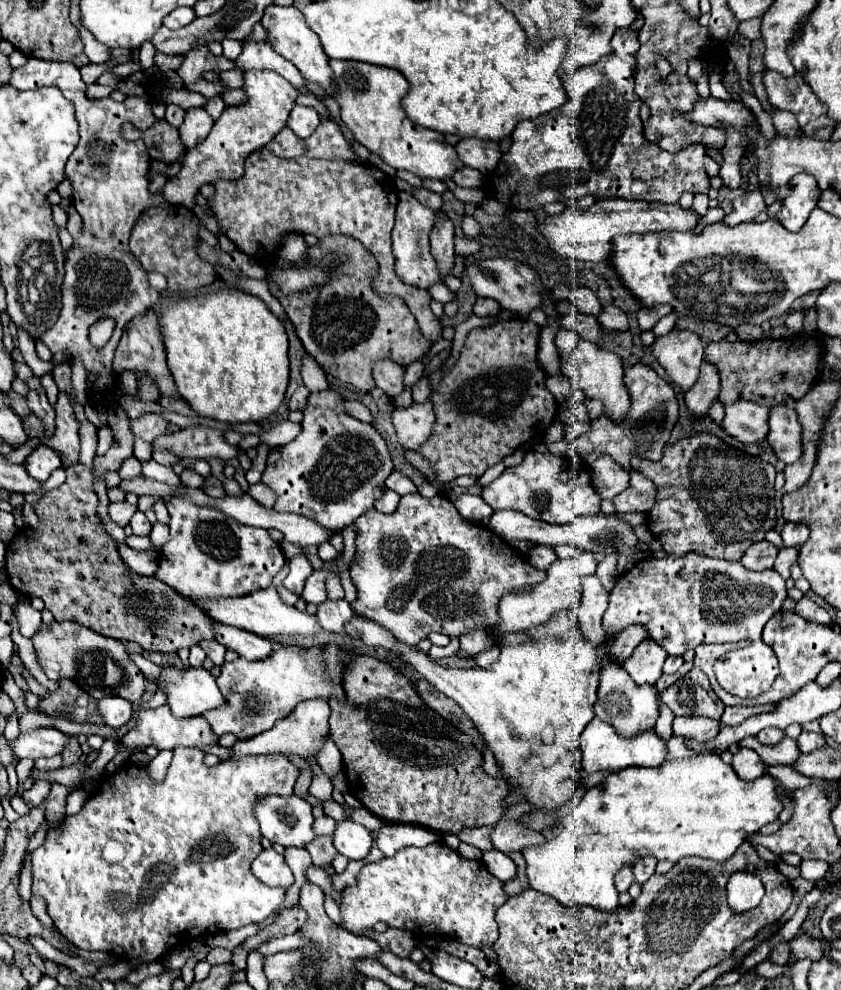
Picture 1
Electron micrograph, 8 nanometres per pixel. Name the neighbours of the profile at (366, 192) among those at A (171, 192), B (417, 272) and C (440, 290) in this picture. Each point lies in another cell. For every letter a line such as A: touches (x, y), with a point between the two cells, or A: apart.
A: touches (243, 167)
B: touches (392, 252)
C: touches (429, 294)

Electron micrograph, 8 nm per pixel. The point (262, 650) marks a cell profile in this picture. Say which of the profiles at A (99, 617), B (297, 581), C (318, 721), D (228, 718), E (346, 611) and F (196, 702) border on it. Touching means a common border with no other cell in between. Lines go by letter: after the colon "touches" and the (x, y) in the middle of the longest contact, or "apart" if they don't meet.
A: touches (214, 632)
B: apart
C: apart
D: touches (259, 660)
E: apart
F: apart

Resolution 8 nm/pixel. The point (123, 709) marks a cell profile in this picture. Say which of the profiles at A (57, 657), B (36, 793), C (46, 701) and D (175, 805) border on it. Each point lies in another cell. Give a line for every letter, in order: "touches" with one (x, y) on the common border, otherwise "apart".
A: touches (120, 697)
B: apart
C: touches (98, 712)
D: apart

